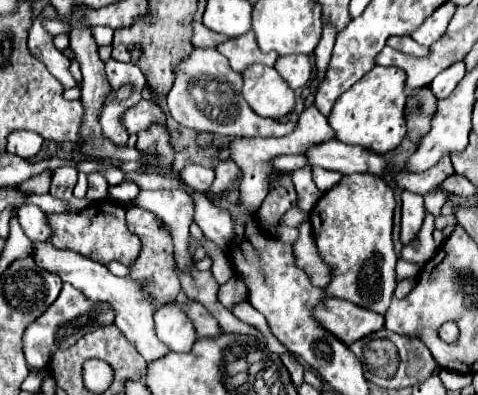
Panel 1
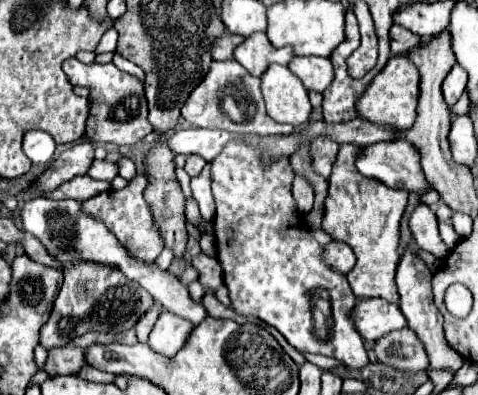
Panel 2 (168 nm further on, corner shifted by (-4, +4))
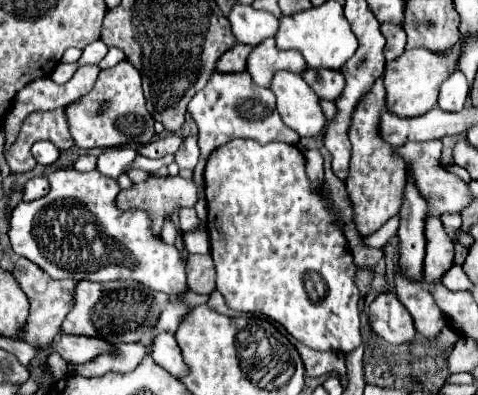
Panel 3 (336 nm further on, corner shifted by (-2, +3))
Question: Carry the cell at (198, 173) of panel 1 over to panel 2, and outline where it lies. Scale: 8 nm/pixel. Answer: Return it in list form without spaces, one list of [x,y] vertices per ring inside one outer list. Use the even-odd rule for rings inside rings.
[[[188,155],[188,159],[186,159],[186,165],[184,165],[184,171],[186,171],[190,177],[196,177],[204,165],[206,165],[206,161],[204,161],[202,157]]]

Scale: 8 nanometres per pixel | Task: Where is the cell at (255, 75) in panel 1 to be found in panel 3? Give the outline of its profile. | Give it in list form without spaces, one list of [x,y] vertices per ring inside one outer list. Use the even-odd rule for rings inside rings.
[[[280,70],[274,74],[270,90],[276,96],[278,114],[286,126],[296,130],[300,136],[316,136],[324,130],[326,118],[320,110],[318,96],[300,74]]]

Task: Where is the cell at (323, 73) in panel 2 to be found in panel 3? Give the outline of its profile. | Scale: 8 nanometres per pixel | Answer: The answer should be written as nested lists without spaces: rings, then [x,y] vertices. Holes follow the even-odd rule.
[[[304,70],[304,82],[324,100],[336,100],[344,88],[344,76],[338,70]]]

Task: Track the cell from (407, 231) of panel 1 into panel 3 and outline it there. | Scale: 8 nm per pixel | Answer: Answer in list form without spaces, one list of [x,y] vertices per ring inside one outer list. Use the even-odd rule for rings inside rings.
[[[430,214],[426,218],[426,260],[424,260],[424,280],[440,282],[440,276],[454,264],[454,242],[446,234],[438,216]]]

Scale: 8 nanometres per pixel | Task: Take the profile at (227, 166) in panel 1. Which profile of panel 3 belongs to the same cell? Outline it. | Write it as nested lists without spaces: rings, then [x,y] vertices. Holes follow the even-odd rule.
[[[236,138],[210,154],[204,168],[204,182],[210,254],[218,272],[216,290],[224,296],[228,308],[264,314],[282,324],[300,344],[312,350],[348,354],[362,346],[358,316],[360,292],[354,284],[356,264],[344,234],[334,226],[322,192],[310,188],[304,172],[304,156],[298,146],[286,142],[258,144],[250,138]]]

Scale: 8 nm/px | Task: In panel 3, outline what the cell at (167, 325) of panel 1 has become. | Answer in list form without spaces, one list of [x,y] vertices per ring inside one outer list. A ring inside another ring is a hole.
[[[162,332],[162,334],[158,334],[154,338],[152,358],[154,358],[154,362],[158,366],[162,366],[164,370],[168,370],[176,378],[182,378],[184,374],[188,374],[188,368],[186,368],[186,364],[182,360],[178,342],[176,342],[174,334],[170,334],[170,332]]]

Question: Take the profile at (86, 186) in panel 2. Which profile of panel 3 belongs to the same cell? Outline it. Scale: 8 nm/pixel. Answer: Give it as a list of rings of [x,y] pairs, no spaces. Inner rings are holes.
[[[38,176],[38,178],[32,178],[26,182],[24,186],[24,200],[36,200],[40,196],[46,196],[50,190],[48,190],[48,180],[44,176]]]

